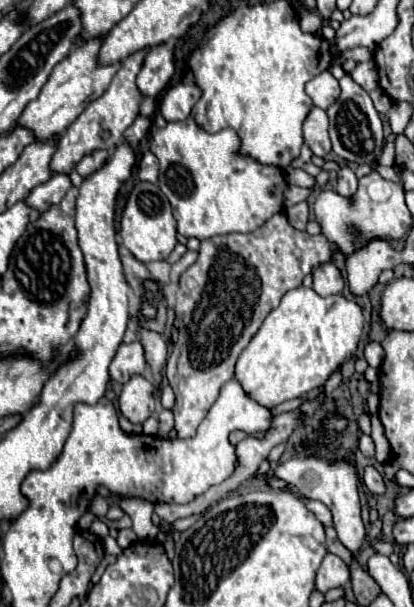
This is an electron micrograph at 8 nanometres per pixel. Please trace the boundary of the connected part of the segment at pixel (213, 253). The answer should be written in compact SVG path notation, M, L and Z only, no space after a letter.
M275 213L269 221L265 221L259 229L245 235L217 235L201 241L199 259L181 275L177 303L175 303L175 327L179 331L179 339L173 345L171 361L177 361L173 371L167 373L167 379L175 391L175 431L179 439L195 437L199 423L215 403L219 389L225 381L229 381L235 373L235 363L241 351L251 343L253 335L259 331L265 317L279 305L281 297L301 285L303 277L313 271L319 263L331 261L333 253L323 235L309 235L305 231L297 231L289 225L285 213Z

